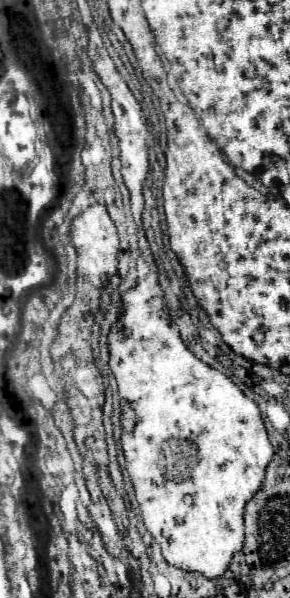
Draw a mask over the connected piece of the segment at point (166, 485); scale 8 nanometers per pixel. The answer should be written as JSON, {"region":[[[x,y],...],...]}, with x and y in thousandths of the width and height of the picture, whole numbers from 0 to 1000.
{"region":[[[528,440],[528,450],[514,457],[514,463],[500,470],[486,470],[466,483],[438,487],[424,493],[424,533],[390,547],[383,560],[376,560],[376,614],[403,634],[410,644],[410,664],[424,674],[438,674],[452,681],[452,687],[417,687],[417,707],[424,707],[424,724],[417,724],[417,747],[431,758],[431,774],[438,774],[438,791],[452,798],[459,808],[459,821],[466,821],[466,834],[479,841],[486,851],[486,865],[493,875],[507,881],[507,888],[534,898],[534,905],[548,908],[562,931],[583,945],[645,952],[645,955],[679,955],[693,962],[707,962],[714,968],[748,968],[762,965],[790,941],[803,938],[803,928],[817,921],[831,921],[838,905],[845,905],[845,891],[838,891],[838,851],[845,841],[886,824],[886,818],[907,811],[914,801],[914,784],[941,764],[941,744],[921,731],[914,721],[914,707],[900,701],[893,681],[762,620],[721,614],[714,607],[700,607],[686,597],[672,597],[645,577],[624,570],[617,554],[603,543],[590,543],[583,523],[576,523],[576,507],[562,497],[562,487],[548,480],[548,467],[541,467],[541,450]]]}

